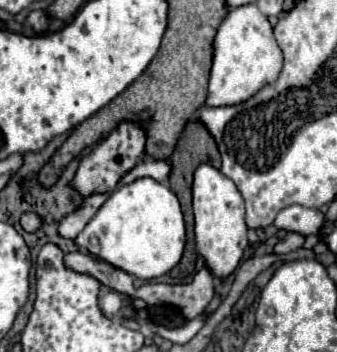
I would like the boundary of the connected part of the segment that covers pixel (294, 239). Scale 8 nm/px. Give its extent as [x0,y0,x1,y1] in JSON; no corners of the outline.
[274,232,304,254]

